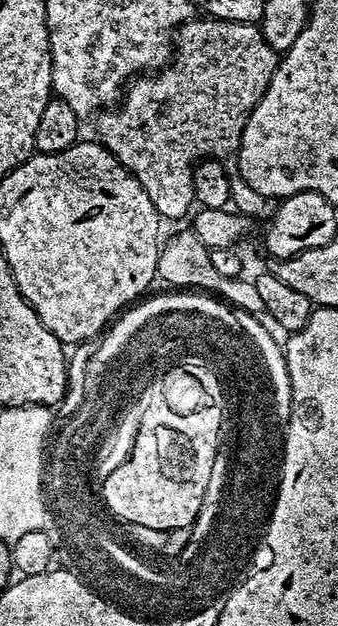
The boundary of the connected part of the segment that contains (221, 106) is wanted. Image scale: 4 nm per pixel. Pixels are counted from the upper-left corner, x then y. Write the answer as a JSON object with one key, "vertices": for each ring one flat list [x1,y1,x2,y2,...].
{"vertices":[[195,16,178,27,176,49,169,63,157,72,135,77,125,87,121,101,97,115,97,141,133,172,161,219,178,220,187,213,188,216,195,205,195,167,201,160,224,160,237,151,250,113,260,104,279,61,279,51,272,48,255,23]]}

